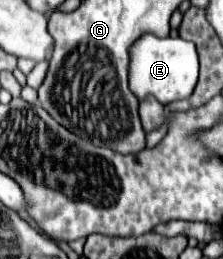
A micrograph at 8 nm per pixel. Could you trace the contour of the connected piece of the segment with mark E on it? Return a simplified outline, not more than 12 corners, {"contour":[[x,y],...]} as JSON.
{"contour":[[182,37],[132,45],[130,89],[162,105],[192,95],[198,53]]}

